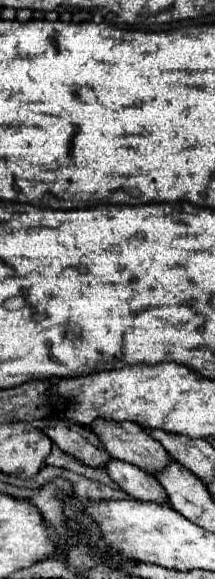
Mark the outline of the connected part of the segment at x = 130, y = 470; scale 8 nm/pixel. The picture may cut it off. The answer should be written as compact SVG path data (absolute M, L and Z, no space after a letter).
M111 458L105 464L105 472L111 476L111 480L115 480L121 486L121 490L125 490L127 494L131 494L137 500L145 500L145 502L167 500L165 490L155 480L155 476L147 474L145 470L141 470L135 464L127 464L123 460Z

